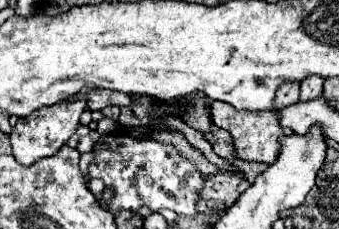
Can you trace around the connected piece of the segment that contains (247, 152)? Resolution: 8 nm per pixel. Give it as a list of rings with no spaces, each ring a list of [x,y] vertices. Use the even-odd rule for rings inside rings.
[[[212,102],[212,120],[218,128],[224,128],[232,134],[236,154],[242,160],[254,160],[254,162],[268,162],[274,164],[280,154],[280,138],[290,136],[292,130],[280,126],[278,116],[274,112],[248,112],[248,110],[236,110],[234,106],[226,102]]]

